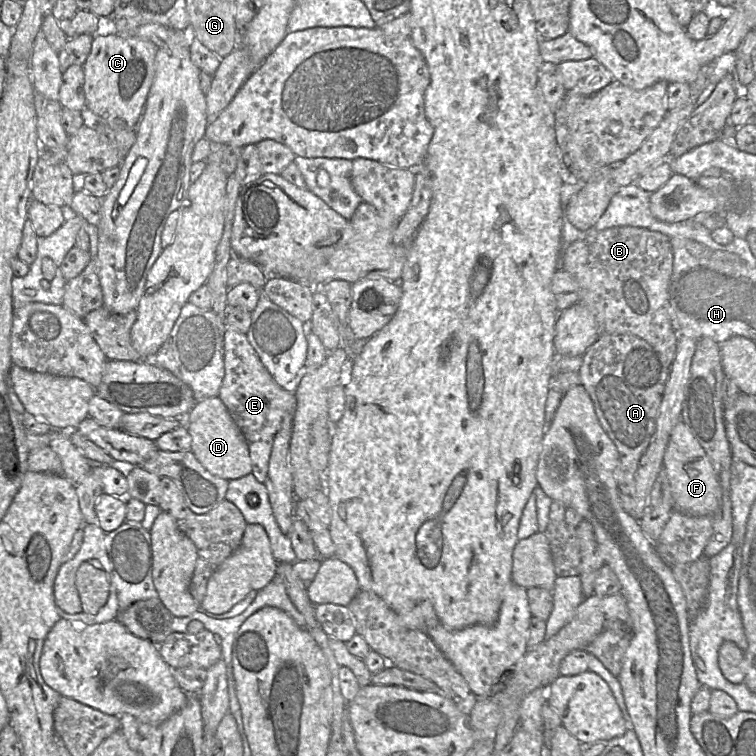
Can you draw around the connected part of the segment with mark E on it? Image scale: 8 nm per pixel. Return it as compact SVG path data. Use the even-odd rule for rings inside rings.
M226 325L223 346L225 375L218 396L245 437L252 461L252 473L259 482L264 483L268 476L274 437L284 417L295 414L296 395L276 383L245 333Z

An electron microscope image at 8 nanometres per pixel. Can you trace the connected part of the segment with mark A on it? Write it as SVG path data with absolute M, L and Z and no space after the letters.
M600 333L598 338L583 353L582 364L578 370L581 385L588 392L597 415L597 418L615 444L619 459L614 470L614 479L619 491L632 496L635 491L635 475L639 461L647 449L655 431L656 417L662 402L666 381L671 366L651 344L642 338L631 334Z

